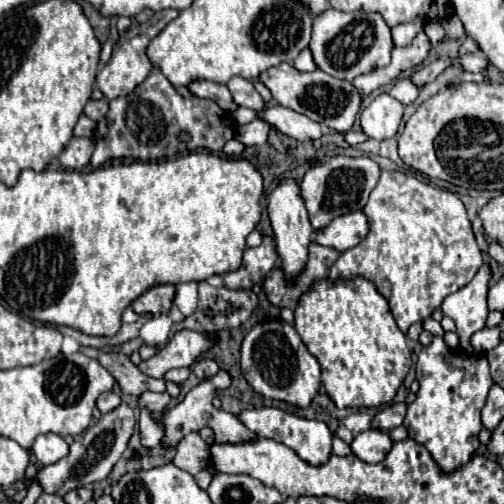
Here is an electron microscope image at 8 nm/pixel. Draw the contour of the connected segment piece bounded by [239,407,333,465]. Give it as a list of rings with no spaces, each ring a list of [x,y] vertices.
[[[261,407],[261,409],[245,409],[239,413],[239,421],[251,429],[253,433],[257,433],[259,437],[265,439],[273,439],[279,441],[287,447],[291,447],[303,461],[307,461],[309,465],[323,465],[329,461],[331,457],[331,441],[333,441],[333,433],[329,431],[329,427],[323,421],[315,421],[315,419],[303,419],[291,413],[285,413],[281,409],[275,407]]]

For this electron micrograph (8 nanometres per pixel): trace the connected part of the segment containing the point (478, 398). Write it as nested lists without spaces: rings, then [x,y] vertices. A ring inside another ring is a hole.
[[[435,337],[431,345],[423,347],[419,353],[417,381],[421,387],[417,399],[407,407],[403,425],[413,441],[427,447],[443,473],[453,473],[463,467],[479,447],[479,431],[483,429],[481,409],[493,385],[487,357],[477,355],[473,357],[473,363],[453,363],[453,351],[447,349],[443,337]]]

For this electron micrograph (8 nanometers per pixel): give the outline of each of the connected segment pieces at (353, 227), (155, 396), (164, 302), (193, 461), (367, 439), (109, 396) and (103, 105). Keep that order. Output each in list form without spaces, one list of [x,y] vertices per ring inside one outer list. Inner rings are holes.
[[[353,211],[333,219],[323,231],[315,233],[315,241],[337,251],[347,251],[361,243],[369,231],[369,221],[363,211]]]
[[[145,391],[139,395],[139,407],[145,407],[149,413],[163,413],[167,409],[167,405],[171,403],[171,395],[169,393],[153,393],[153,391]]]
[[[165,283],[165,285],[155,285],[149,291],[145,291],[141,297],[137,297],[131,307],[135,313],[151,313],[151,315],[161,315],[169,313],[175,297],[175,285]]]
[[[191,433],[179,443],[173,463],[191,475],[197,475],[201,469],[207,467],[207,457],[209,445],[199,437],[199,433]]]
[[[367,429],[353,437],[351,451],[365,463],[379,463],[391,449],[391,437],[379,429]]]
[[[107,391],[107,393],[99,395],[99,399],[97,399],[97,409],[99,409],[101,413],[109,413],[109,411],[113,411],[113,409],[119,407],[119,405],[121,405],[121,397],[115,395],[113,391]]]
[[[101,99],[101,101],[89,101],[89,103],[85,105],[85,115],[91,117],[93,121],[103,119],[103,117],[107,115],[107,111],[109,111],[109,101],[107,101],[107,99]]]

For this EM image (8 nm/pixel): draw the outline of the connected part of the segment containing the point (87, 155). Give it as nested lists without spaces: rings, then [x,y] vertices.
[[[73,137],[71,143],[65,147],[65,151],[59,155],[59,163],[65,169],[83,169],[83,167],[89,165],[93,147],[95,147],[93,139]]]

